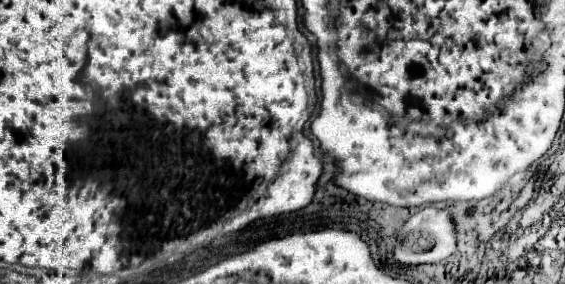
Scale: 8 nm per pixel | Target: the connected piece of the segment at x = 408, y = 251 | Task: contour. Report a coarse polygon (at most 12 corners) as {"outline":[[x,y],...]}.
{"outline":[[420,209],[400,229],[394,259],[438,263],[456,253],[448,209]]}

